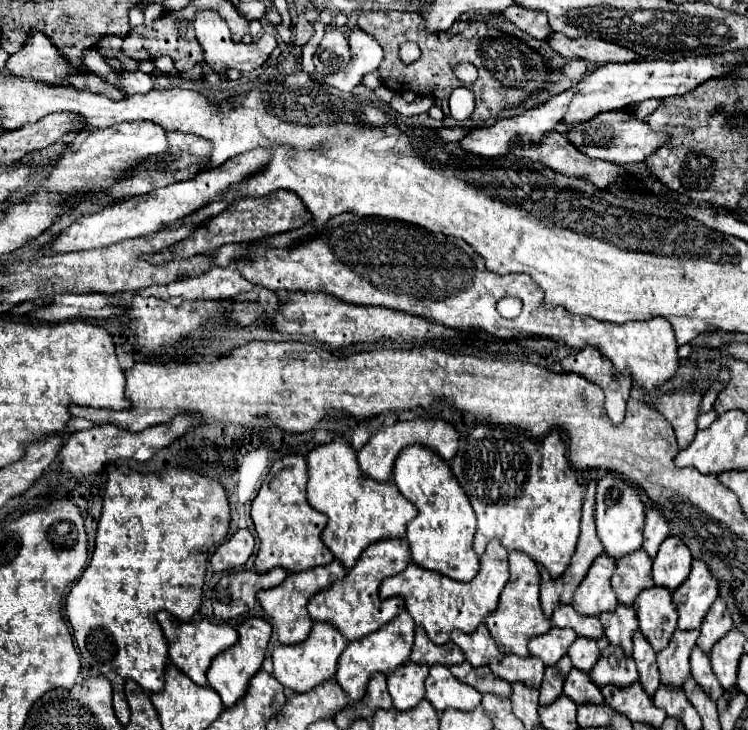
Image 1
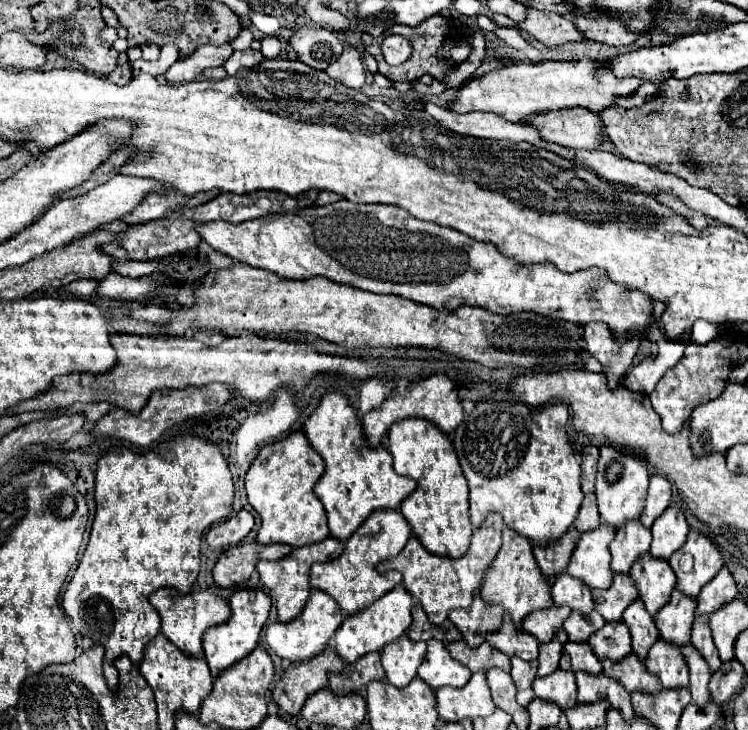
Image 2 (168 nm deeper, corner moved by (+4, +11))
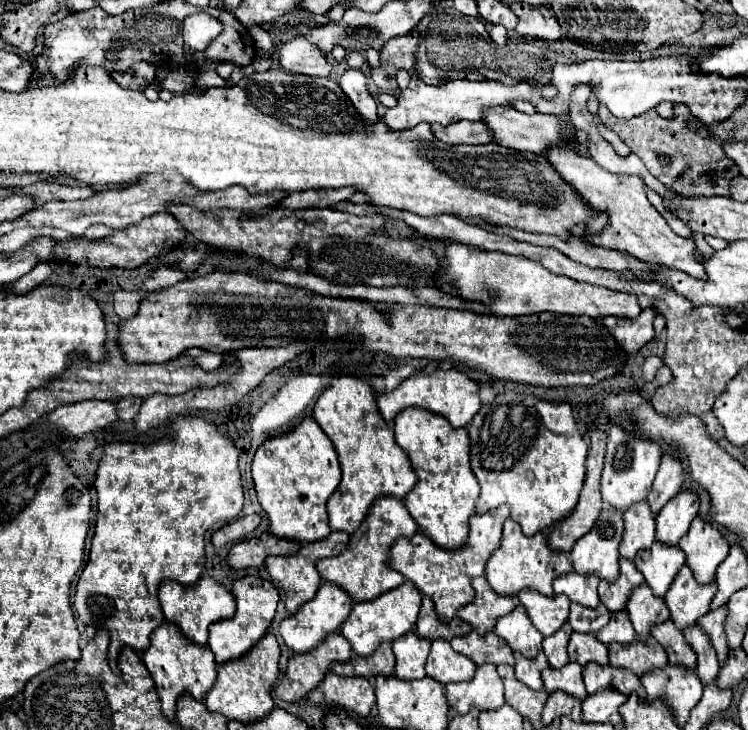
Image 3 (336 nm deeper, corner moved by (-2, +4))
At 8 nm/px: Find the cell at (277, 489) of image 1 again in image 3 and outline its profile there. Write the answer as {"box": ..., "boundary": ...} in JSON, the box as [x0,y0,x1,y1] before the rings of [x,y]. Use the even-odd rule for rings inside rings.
{"box":[252,417,340,543],"boundary":[[[306,417],[294,431],[280,437],[272,437],[258,447],[252,461],[252,479],[254,479],[258,503],[262,505],[262,509],[270,519],[272,535],[280,539],[292,539],[298,543],[312,543],[312,541],[322,541],[332,533],[328,527],[326,501],[340,483],[340,465],[330,439],[312,417]]]}

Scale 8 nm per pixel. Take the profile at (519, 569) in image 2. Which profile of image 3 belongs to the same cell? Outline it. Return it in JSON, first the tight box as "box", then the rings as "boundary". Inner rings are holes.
{"box":[486,519,572,597],"boundary":[[[508,519],[504,523],[500,549],[486,563],[486,579],[488,579],[490,587],[498,595],[504,595],[504,597],[518,595],[524,589],[534,589],[546,597],[552,597],[554,595],[552,581],[562,575],[568,575],[570,571],[572,571],[572,563],[570,563],[568,555],[552,555],[552,551],[548,551],[548,545],[544,543],[544,533],[526,537],[522,533],[520,525],[512,519]]]}

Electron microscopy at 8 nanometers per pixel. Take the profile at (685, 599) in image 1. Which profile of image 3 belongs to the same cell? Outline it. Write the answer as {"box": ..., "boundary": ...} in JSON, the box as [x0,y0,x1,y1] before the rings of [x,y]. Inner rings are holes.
{"box":[678,517,730,585],"boundary":[[[700,517],[692,521],[690,533],[684,535],[684,539],[680,539],[678,547],[684,551],[686,565],[692,569],[694,579],[700,585],[714,583],[716,569],[730,551],[722,533],[714,525],[702,521]]]}

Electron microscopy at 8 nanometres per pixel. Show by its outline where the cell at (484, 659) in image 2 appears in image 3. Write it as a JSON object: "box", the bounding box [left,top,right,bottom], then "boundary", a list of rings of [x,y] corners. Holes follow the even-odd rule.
{"box":[450,631,514,665],"boundary":[[[472,631],[466,637],[454,637],[450,643],[456,653],[466,655],[476,665],[484,665],[484,663],[514,665],[512,649],[500,637],[496,637],[494,631],[490,631],[488,635],[476,635]]]}

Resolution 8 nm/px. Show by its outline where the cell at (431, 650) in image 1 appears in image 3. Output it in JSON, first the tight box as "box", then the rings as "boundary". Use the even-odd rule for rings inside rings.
{"box":[416,597,472,641],"boundary":[[[424,597],[422,599],[422,609],[416,621],[416,633],[422,639],[444,639],[444,641],[452,641],[454,637],[464,637],[472,631],[472,627],[468,627],[468,623],[460,623],[460,619],[452,619],[450,623],[440,623],[436,613],[434,613],[434,603]]]}

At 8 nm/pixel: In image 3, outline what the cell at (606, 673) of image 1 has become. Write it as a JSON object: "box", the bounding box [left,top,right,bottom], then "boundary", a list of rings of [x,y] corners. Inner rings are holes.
{"box":[596,615,636,645],"boundary":[[[612,615],[608,627],[604,627],[604,631],[600,631],[600,635],[596,635],[604,645],[610,643],[620,643],[620,645],[630,645],[632,639],[636,639],[634,627],[628,619],[628,615]]]}

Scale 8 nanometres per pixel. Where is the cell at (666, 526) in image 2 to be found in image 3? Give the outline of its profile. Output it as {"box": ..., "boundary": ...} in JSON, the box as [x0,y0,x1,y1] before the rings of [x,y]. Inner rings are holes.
{"box":[656,491,698,547],"boundary":[[[682,491],[676,499],[664,505],[664,511],[656,517],[656,541],[668,547],[678,545],[678,541],[688,533],[692,521],[698,515],[698,497],[692,491]]]}

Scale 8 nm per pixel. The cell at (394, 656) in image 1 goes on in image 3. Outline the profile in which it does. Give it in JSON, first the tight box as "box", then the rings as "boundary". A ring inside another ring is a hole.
{"box":[342,581,422,657],"boundary":[[[404,581],[400,587],[384,593],[376,599],[356,603],[350,617],[344,621],[342,635],[348,639],[348,643],[352,645],[352,651],[358,657],[370,657],[382,643],[396,641],[398,637],[402,637],[402,635],[406,635],[408,631],[414,629],[416,617],[418,617],[418,611],[420,611],[420,601],[422,601],[422,595],[414,587],[414,583]]]}

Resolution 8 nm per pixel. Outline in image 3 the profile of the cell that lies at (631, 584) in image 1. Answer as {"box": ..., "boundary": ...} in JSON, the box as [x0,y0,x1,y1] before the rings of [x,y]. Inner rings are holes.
{"box":[620,503,654,561],"boundary":[[[636,503],[636,507],[624,511],[624,537],[620,543],[620,557],[632,561],[640,549],[652,547],[654,535],[654,515],[648,503]]]}

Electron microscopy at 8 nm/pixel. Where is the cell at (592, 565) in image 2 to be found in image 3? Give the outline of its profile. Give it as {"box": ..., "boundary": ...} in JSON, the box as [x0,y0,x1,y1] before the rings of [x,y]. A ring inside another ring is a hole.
{"box":[570,507,622,583],"boundary":[[[604,507],[600,523],[576,541],[570,551],[574,571],[578,575],[596,575],[600,581],[614,583],[618,579],[618,545],[622,539],[622,515]]]}

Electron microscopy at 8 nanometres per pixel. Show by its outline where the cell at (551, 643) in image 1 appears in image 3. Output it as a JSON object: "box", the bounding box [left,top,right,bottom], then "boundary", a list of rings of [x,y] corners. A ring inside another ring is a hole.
{"box":[520,591,570,637],"boundary":[[[524,591],[524,595],[520,595],[520,603],[526,607],[532,625],[544,637],[556,633],[568,621],[570,603],[562,595],[544,599],[544,595],[536,595],[536,591]]]}

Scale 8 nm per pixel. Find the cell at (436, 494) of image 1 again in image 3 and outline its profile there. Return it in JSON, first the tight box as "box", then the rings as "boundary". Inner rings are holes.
{"box":[394,407,480,549],"boundary":[[[412,407],[412,411],[402,411],[402,415],[394,419],[394,437],[396,437],[396,443],[406,451],[406,455],[412,463],[412,469],[418,475],[416,487],[404,497],[404,505],[408,509],[408,513],[418,523],[420,531],[424,535],[428,535],[438,547],[442,547],[442,549],[464,547],[468,541],[468,531],[470,531],[468,521],[474,515],[474,503],[480,493],[478,481],[470,469],[468,431],[466,429],[456,431],[454,427],[448,427],[446,419],[440,419],[440,417],[432,415],[430,411],[416,411],[416,407]]]}

